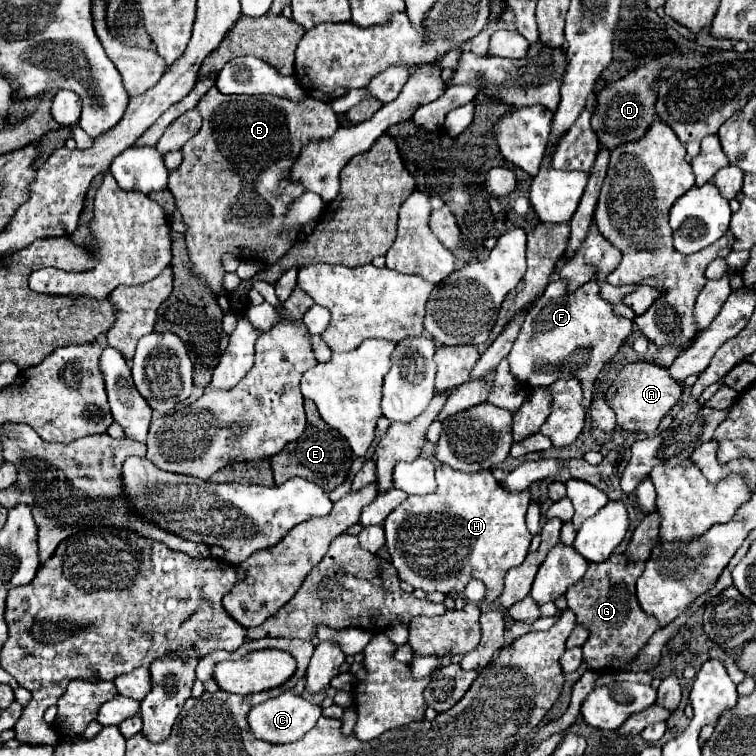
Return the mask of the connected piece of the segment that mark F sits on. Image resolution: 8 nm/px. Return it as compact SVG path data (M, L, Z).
M553 279L527 311L513 349L507 355L509 371L517 383L527 383L531 387L547 387L557 379L577 377L583 383L583 407L587 412L597 375L617 355L631 329L633 323L615 315L613 307L599 297L595 279L579 287L575 293L567 293L565 283Z

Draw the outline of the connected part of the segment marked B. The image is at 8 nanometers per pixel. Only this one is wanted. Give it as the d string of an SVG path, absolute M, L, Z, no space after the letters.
M211 87L195 109L201 113L203 125L199 133L183 145L183 163L179 165L179 169L169 173L167 187L175 197L183 223L187 225L185 239L191 259L191 271L199 279L203 279L219 297L225 291L225 269L221 263L221 257L225 253L233 253L241 261L271 265L295 243L299 231L279 231L285 209L297 195L303 195L305 191L301 181L291 179L291 169L299 159L303 147L311 141L329 139L339 129L339 121L329 103L313 97L305 97L301 99L301 103L293 103L291 99L277 95L223 95L217 87Z

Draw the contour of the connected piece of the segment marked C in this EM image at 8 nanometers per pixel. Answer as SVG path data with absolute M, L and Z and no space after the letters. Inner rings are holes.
M289 689L289 691L281 693L279 697L273 697L273 699L267 699L265 703L255 705L249 711L247 721L249 721L249 727L257 739L263 739L269 743L291 743L291 741L301 739L317 723L319 717L321 717L319 705L311 703L309 699L297 695Z

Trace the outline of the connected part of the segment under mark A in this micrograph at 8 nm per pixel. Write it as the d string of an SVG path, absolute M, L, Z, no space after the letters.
M639 361L625 365L605 393L605 401L617 415L617 425L635 433L653 433L667 411L681 399L681 383L673 381L665 367Z

